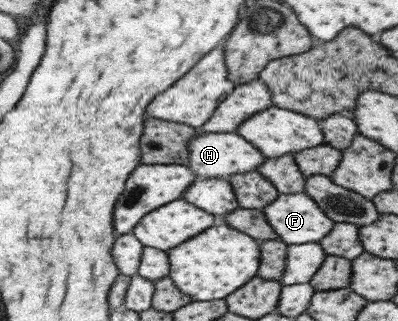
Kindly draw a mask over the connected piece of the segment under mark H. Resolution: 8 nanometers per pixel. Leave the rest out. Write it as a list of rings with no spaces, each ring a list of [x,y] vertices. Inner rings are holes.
[[[235,132],[202,133],[188,139],[188,163],[185,165],[197,178],[224,179],[230,175],[254,171],[264,163],[264,159],[255,146]]]

